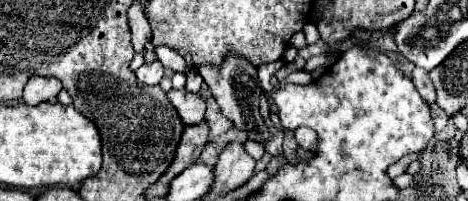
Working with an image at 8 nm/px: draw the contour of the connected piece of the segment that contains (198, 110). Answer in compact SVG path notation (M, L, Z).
M172 89L166 93L168 95L168 101L174 105L174 109L178 111L182 123L186 127L190 125L198 125L204 121L204 111L206 111L206 103L200 95L196 93L188 93L186 89Z

